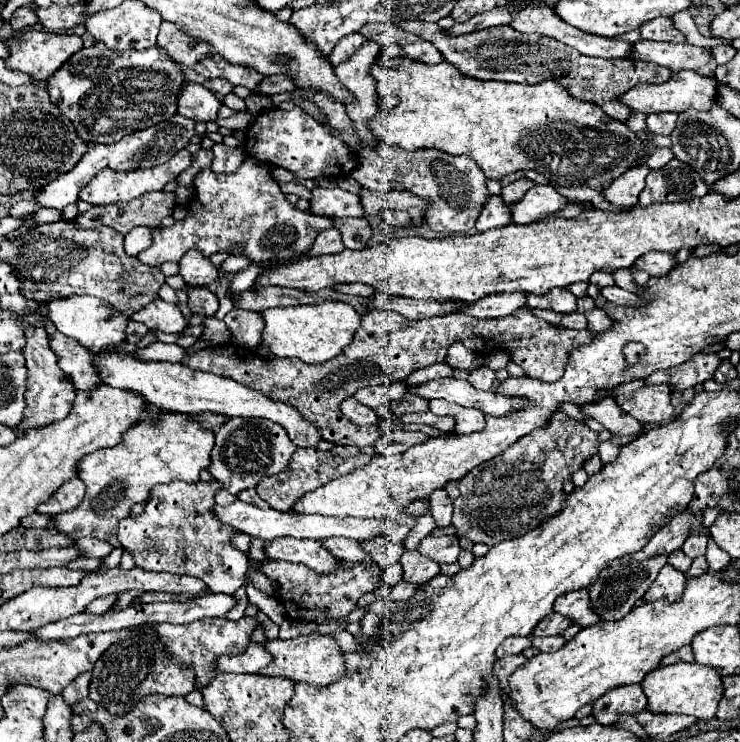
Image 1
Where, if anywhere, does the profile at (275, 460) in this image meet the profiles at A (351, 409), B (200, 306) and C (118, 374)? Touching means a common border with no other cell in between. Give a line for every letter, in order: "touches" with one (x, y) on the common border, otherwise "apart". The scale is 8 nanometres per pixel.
A: apart
B: apart
C: touches (269, 420)

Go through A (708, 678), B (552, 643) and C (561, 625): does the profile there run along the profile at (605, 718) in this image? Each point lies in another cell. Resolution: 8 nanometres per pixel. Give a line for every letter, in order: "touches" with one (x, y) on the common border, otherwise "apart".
A: touches (644, 693)
B: apart
C: apart

